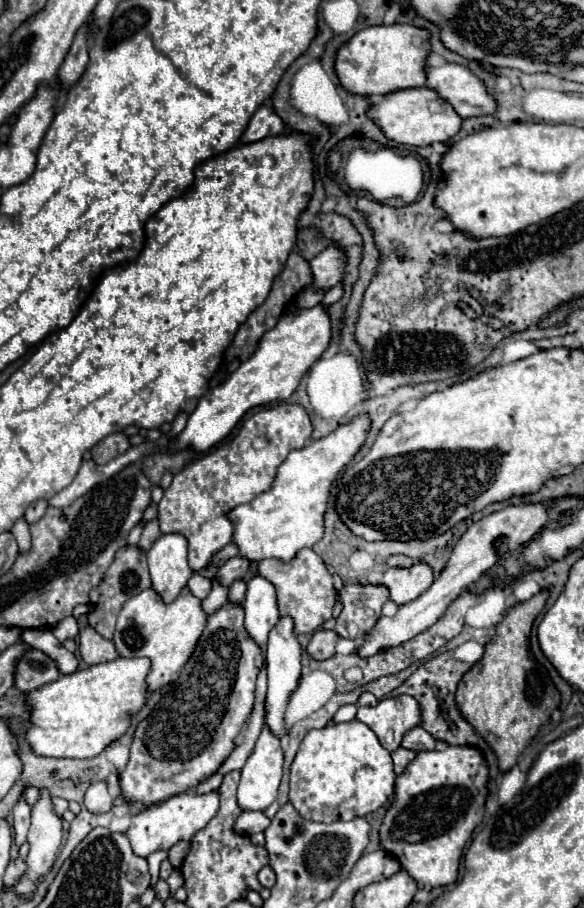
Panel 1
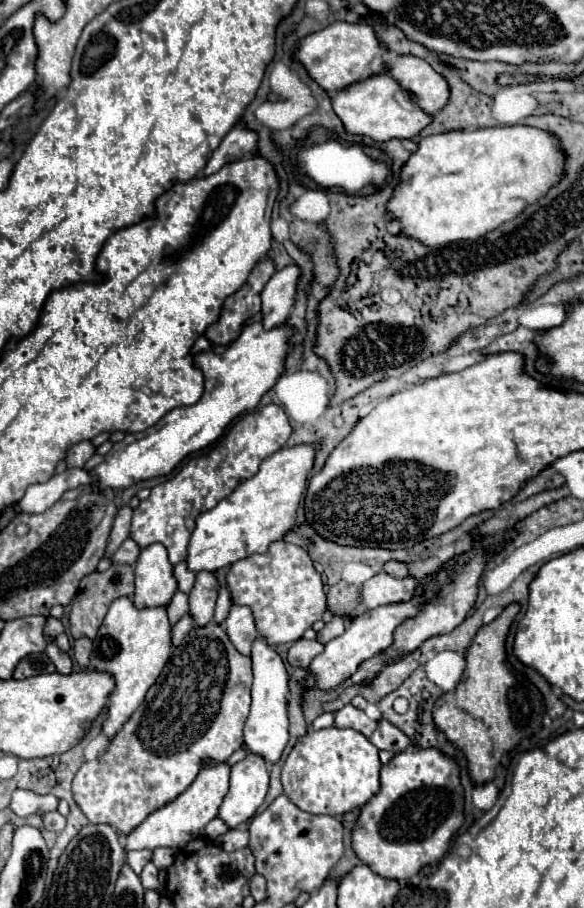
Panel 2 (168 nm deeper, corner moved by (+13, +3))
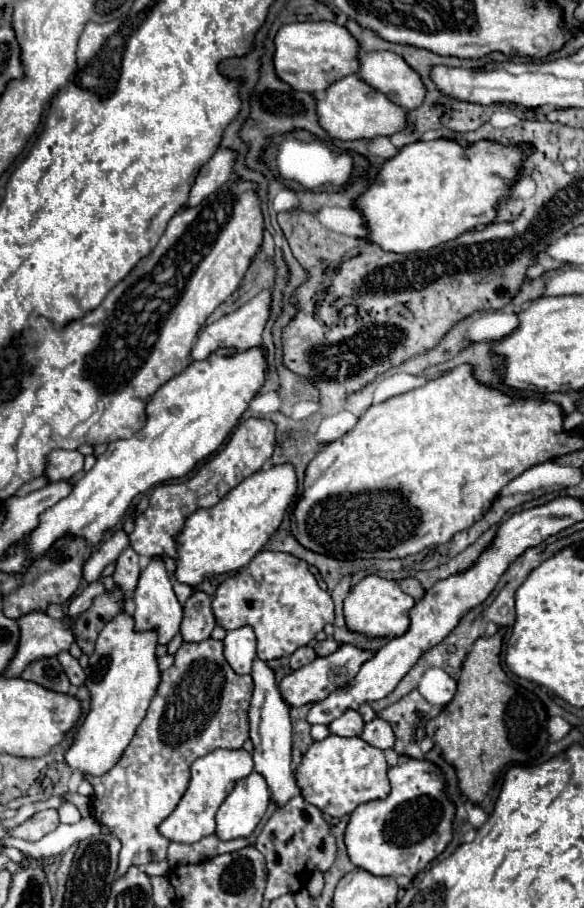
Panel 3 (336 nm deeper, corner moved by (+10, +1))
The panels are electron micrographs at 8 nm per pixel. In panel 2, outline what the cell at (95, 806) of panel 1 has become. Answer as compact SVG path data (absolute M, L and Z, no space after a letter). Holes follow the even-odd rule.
M211 621L211 625L205 625L203 629L191 629L191 633L183 639L181 647L173 649L171 653L171 659L169 663L165 665L163 673L159 675L157 683L149 689L147 697L145 697L145 703L143 707L139 707L133 715L131 715L131 721L127 721L127 725L123 725L123 729L115 735L115 739L109 743L107 751L93 759L93 761L87 761L79 767L79 771L75 773L75 779L73 779L73 797L75 797L75 803L81 807L81 811L85 813L85 817L91 821L91 823L107 823L111 825L119 835L129 835L133 829L137 829L143 819L161 809L163 805L171 803L175 797L179 797L197 777L199 769L201 769L201 759L209 757L213 761L227 761L231 757L233 751L237 751L239 747L243 747L243 725L247 721L247 713L249 713L249 703L251 703L251 697L249 697L249 691L251 691L251 659L249 657L243 657L241 653L235 653L235 647L231 645L225 629L221 625L215 625Z

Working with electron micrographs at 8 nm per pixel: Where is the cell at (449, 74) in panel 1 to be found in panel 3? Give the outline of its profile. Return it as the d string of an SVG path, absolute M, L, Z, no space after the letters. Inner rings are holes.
M392 51L360 52L358 75L408 111L420 107L426 97L420 75Z

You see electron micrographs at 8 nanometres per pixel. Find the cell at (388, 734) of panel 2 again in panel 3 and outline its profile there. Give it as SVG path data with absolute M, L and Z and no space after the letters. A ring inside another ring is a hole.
M374 717L370 723L364 725L364 731L360 735L368 745L378 747L378 749L392 749L394 747L394 731L390 723L384 719Z

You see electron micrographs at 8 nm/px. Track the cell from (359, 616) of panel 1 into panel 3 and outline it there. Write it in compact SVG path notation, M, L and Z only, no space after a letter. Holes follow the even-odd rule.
M328 637L328 639L324 639L324 641L318 641L318 645L314 647L314 651L318 653L318 657L324 657L324 655L334 653L338 647L340 647L340 643L338 643L334 637Z

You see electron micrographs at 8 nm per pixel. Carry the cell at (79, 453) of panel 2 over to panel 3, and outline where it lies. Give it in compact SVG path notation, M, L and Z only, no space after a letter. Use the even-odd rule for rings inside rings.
M52 451L48 455L48 467L46 467L46 475L50 477L50 481L62 481L62 479L70 479L74 473L82 471L84 467L84 455L80 451Z

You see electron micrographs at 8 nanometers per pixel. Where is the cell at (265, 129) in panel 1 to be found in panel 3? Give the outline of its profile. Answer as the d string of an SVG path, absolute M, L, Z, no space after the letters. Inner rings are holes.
M218 147L214 157L206 165L202 165L202 169L196 177L196 183L190 191L190 199L188 199L186 207L198 205L202 199L206 199L210 193L214 193L220 185L230 181L230 177L234 175L236 155L238 153L228 147Z

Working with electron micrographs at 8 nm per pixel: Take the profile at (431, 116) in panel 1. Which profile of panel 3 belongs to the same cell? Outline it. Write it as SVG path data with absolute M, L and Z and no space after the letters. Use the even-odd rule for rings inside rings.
M348 75L326 89L326 97L318 101L316 113L320 125L328 131L330 137L340 141L356 141L356 139L374 139L374 137L390 137L402 127L406 127L406 111L398 107L398 103L390 103L386 95L374 91L374 87L366 87L358 75Z

